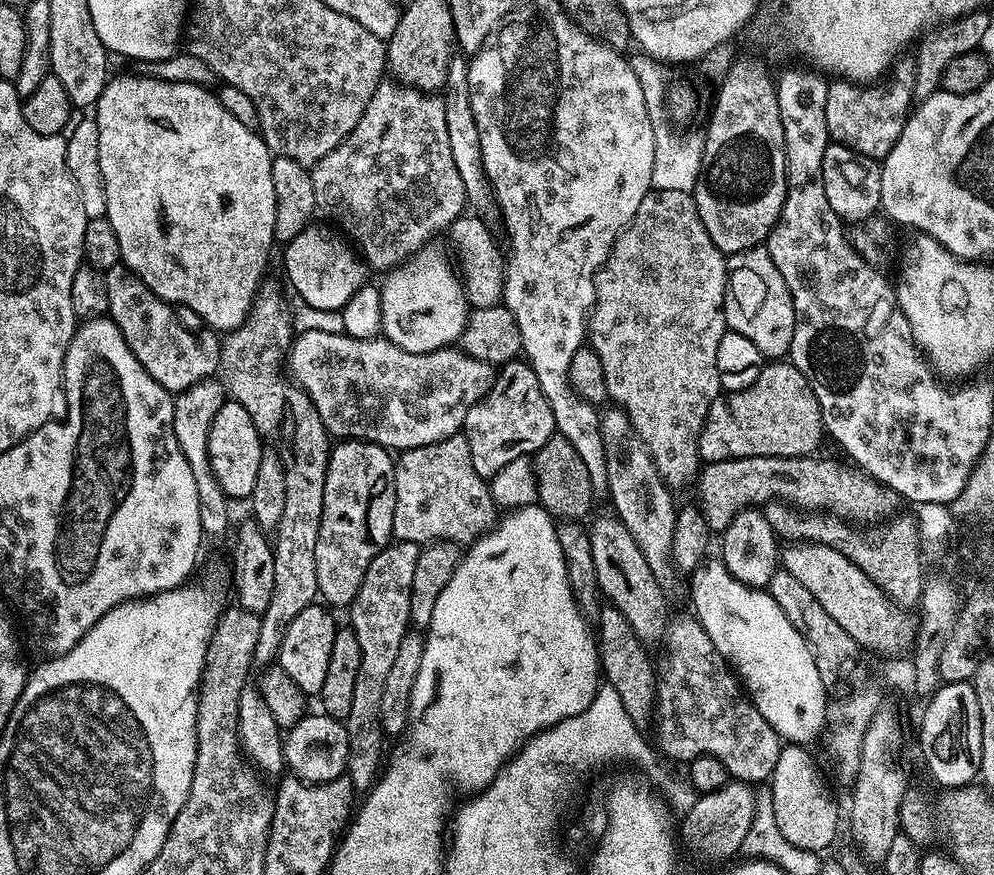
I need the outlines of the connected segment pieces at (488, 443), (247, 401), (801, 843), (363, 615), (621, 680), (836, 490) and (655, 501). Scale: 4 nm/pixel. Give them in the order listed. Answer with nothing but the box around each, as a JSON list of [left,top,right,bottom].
[[462,358,556,478],[218,278,330,670],[768,745,840,853],[346,540,421,790],[596,604,658,731],[698,455,902,534],[600,406,678,590]]

